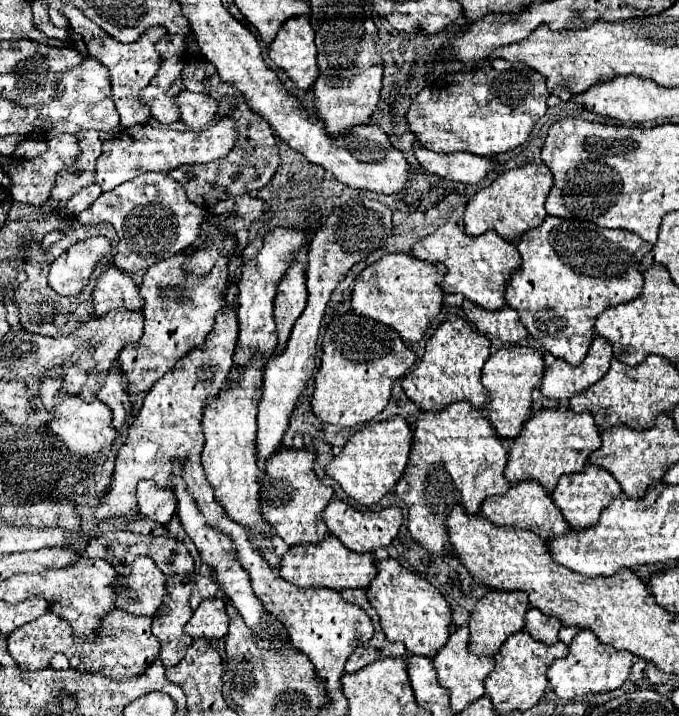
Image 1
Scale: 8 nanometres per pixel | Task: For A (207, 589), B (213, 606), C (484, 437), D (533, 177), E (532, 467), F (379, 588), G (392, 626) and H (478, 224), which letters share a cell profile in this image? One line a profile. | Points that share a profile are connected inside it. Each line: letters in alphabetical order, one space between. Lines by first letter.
A
B
C
D H
E
F G

